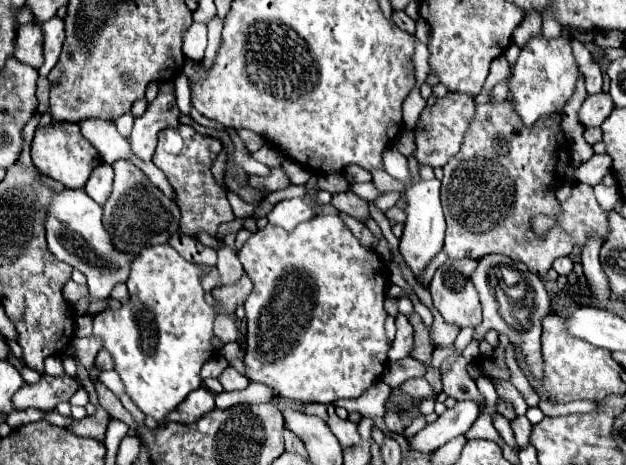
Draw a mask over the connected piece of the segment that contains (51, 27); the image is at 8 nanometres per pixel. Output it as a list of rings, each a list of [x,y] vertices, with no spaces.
[[[57,16],[39,24],[39,28],[43,32],[43,54],[45,54],[45,64],[39,68],[39,76],[47,76],[59,60],[61,46],[65,40],[65,28],[63,28],[63,20]]]

